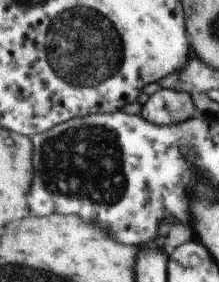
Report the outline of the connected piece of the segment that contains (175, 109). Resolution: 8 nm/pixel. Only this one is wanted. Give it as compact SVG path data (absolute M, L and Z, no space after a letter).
M160 89L148 97L147 101L141 106L138 114L144 118L145 121L153 125L166 126L184 122L187 118L198 115L199 112L191 103L189 94L179 91L179 89Z

